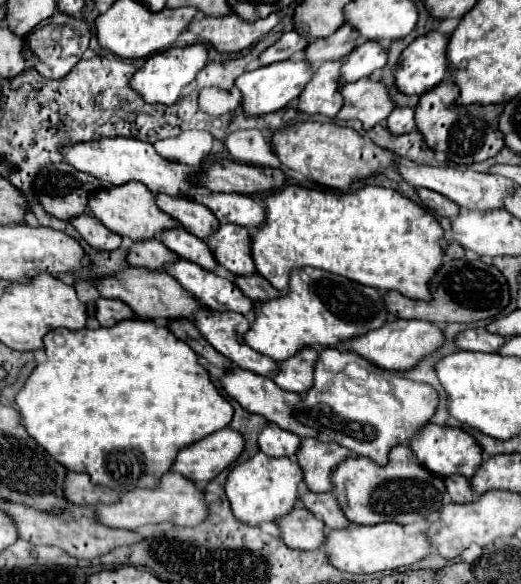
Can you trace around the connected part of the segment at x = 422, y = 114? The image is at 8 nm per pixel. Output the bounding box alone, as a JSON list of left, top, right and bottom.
[415,81,505,165]

